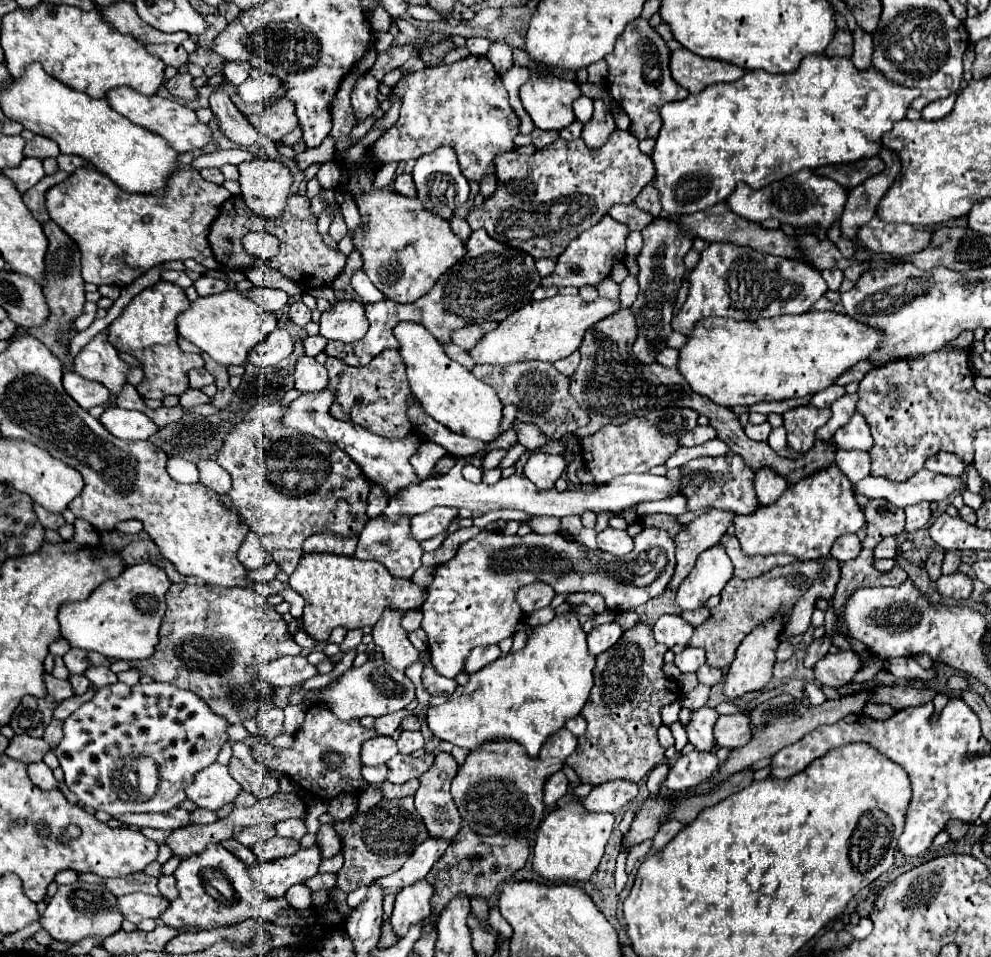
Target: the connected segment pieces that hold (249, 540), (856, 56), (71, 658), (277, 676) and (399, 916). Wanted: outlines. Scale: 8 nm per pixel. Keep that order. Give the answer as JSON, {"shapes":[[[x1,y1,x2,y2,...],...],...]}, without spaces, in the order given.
{"shapes":[[[249,532,247,538,245,538,245,542,243,542,241,548,239,548,239,562,241,562,247,570,257,570,257,568,267,566,271,560,273,560,273,558,263,550,259,538,257,538,253,532]],[[855,28,853,30,853,38,855,38,855,46,853,46,853,56,851,62,865,70,871,66,871,54,873,54,873,40,871,34,867,34,863,28]],[[71,648,65,656,65,666,69,668,69,672,73,674,83,674,83,670,91,664,110,666,111,662,101,654,91,654,87,650,79,650,79,648]],[[283,656,261,670,261,680,269,686,293,686,317,674,317,668,305,656]],[[423,878,423,882,405,886,397,894,395,908,391,914,391,924,399,936,405,936,411,924,431,914,431,894,433,892,435,890,431,890,431,884]]]}

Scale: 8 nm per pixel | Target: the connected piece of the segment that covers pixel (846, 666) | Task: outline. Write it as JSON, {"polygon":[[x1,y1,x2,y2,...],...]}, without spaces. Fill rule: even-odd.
{"polygon":[[837,652,837,654,825,654,815,666,815,680,819,686,831,686,841,688,851,682,851,678,859,672,861,664,857,654,853,652]]}

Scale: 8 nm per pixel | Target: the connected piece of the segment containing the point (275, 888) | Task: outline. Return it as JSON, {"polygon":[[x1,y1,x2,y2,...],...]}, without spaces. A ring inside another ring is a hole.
{"polygon":[[319,844,309,848,301,848,293,856,279,858,267,864,257,864,251,868,251,876,259,890,263,890,271,898,283,898,285,892,293,884,301,884,307,878,315,876,321,864,321,850]]}

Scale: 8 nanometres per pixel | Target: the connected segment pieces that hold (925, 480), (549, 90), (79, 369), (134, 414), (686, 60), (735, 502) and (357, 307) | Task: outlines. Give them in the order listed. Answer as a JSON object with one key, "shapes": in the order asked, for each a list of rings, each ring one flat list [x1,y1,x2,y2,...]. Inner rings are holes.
{"shapes":[[[919,470,913,478,905,482,891,482,885,478,867,476,855,484,855,492,867,498,883,498,897,508,905,508,919,502,941,502,953,492,967,490,967,482,959,476,935,474,929,470]],[[529,78,519,90,523,108,541,130,563,130,575,116,571,104,581,96,575,82,551,78]],[[99,332,75,356,75,372,101,382,111,392,111,402,127,382,129,370,129,364,125,364,117,354,119,352,107,340,107,332]],[[109,406,99,422,115,436,121,440,147,440,153,436,159,426,143,412,137,410,125,410,119,406]],[[685,48,671,52,671,76,691,94,697,94,717,82,735,82,743,74,745,70,735,64,713,58,701,58]],[[727,452,725,456,717,456,717,458,697,458,681,466,683,476,689,476,689,472,697,472,697,470,711,470,715,478,711,478,711,482,703,482,703,486,685,486,681,490,681,494,687,498,687,512,717,508,717,510,731,510,735,514,753,514,755,508,759,506,754,490,755,472,743,462,739,454]],[[337,300,335,306,321,314,319,328,319,334,327,340,357,342,365,336,369,328,365,306,357,300]]]}

